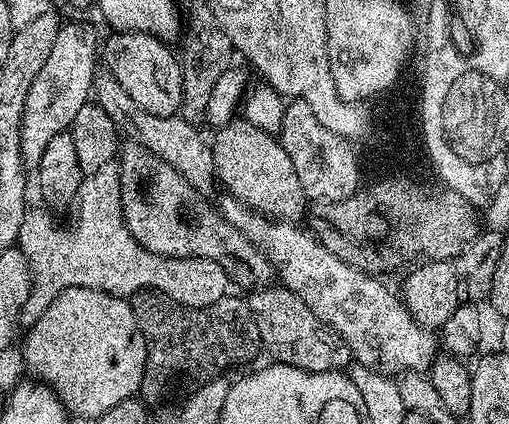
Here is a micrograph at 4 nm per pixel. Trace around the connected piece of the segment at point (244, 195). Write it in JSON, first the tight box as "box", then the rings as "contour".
{"box":[211,119,308,222],"contour":[[[233,119],[218,130],[219,133],[211,141],[215,176],[218,184],[224,185],[226,192],[236,197],[248,209],[256,209],[265,217],[273,217],[280,221],[294,222],[295,217],[303,213],[303,205],[308,204],[307,197],[301,191],[301,183],[297,180],[297,171],[293,171],[293,162],[289,155],[285,155],[285,147],[280,143],[278,136],[261,131],[261,127],[253,127],[253,123],[242,119]]]}

